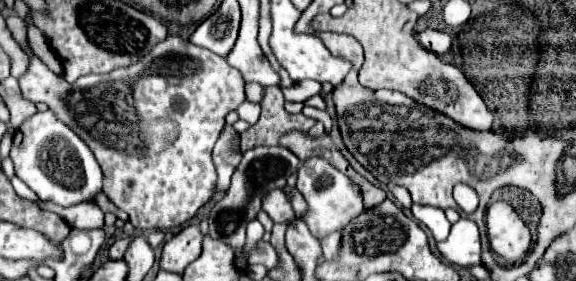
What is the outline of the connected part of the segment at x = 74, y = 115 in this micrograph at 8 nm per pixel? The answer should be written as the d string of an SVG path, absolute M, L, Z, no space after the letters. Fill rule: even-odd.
M168 35L140 63L116 69L108 75L86 75L74 85L52 73L36 55L30 59L28 71L20 77L20 89L32 103L44 101L54 115L64 121L94 153L104 173L104 193L110 201L130 215L136 229L170 229L190 221L214 193L216 169L210 157L224 117L238 109L244 97L244 77L230 67L224 57L200 49L190 41ZM176 57L188 57L196 63L176 63Z

